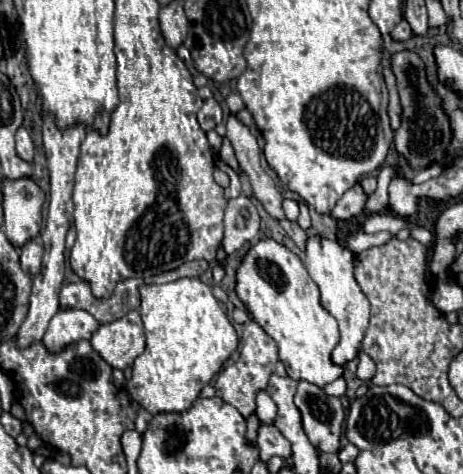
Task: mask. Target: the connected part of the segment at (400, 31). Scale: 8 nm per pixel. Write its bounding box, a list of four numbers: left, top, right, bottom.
[391,18,413,42]

